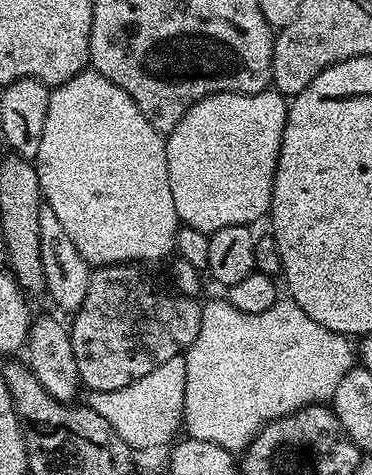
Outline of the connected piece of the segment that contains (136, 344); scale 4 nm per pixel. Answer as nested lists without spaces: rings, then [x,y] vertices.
[[[133,262],[97,266],[90,271],[87,298],[83,298],[79,310],[72,313],[73,324],[69,328],[71,346],[75,350],[77,375],[89,392],[119,390],[135,382],[135,378],[151,374],[151,370],[167,362],[167,358],[182,355],[191,346],[191,342],[195,342],[195,334],[199,334],[201,304],[194,297],[173,292],[160,288],[141,266]]]

